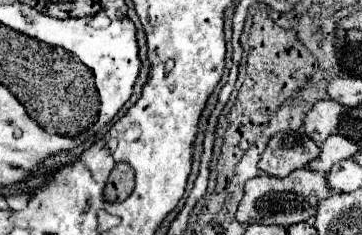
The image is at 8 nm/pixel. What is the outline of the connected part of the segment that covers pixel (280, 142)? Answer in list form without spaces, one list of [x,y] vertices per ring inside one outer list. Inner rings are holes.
[[[303,127],[297,131],[277,133],[269,139],[257,167],[273,177],[287,177],[291,171],[305,167],[319,155],[319,147],[305,135]]]

